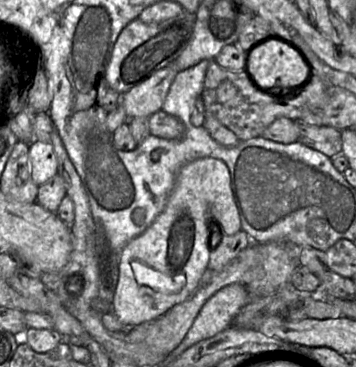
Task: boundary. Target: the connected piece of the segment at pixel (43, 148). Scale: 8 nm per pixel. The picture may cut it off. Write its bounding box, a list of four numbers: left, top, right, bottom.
[30,142,58,186]

